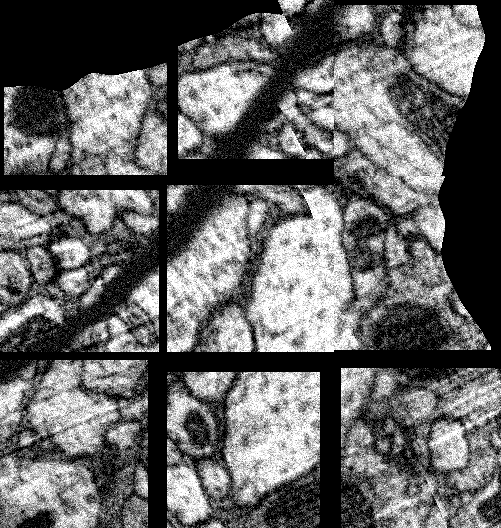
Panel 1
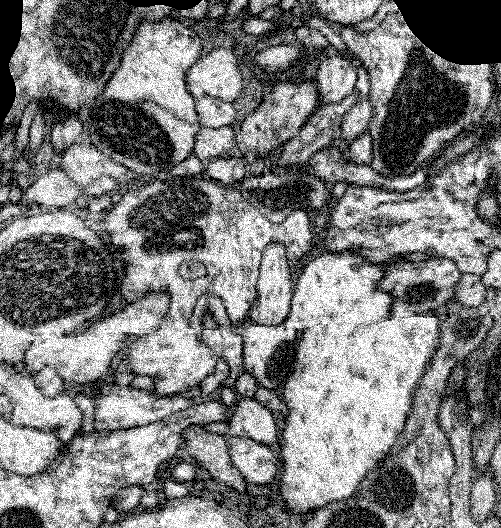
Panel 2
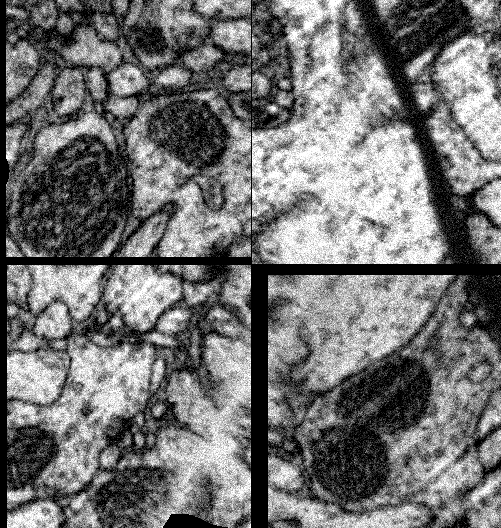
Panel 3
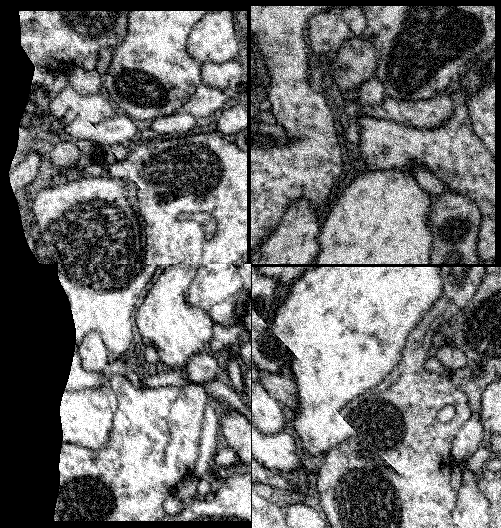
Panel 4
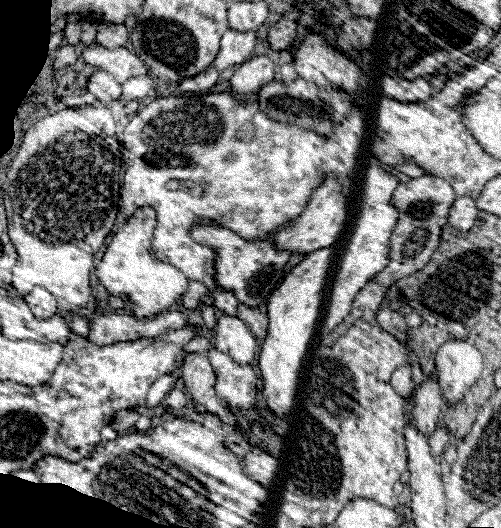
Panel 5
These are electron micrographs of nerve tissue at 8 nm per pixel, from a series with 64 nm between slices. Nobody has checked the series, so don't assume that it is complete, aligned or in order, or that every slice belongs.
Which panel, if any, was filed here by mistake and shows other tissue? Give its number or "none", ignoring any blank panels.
none

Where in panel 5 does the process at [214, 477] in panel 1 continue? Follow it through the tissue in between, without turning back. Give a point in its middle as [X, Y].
[258, 323]

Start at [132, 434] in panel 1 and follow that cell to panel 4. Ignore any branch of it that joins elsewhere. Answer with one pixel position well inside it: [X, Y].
[204, 367]

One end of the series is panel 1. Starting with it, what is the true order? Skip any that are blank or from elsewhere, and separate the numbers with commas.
1, 3, 4, 5, 2

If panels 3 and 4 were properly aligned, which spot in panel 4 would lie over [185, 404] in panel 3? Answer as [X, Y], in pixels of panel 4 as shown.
[244, 448]

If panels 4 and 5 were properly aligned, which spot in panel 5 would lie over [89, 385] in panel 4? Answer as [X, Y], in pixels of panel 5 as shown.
[35, 334]

